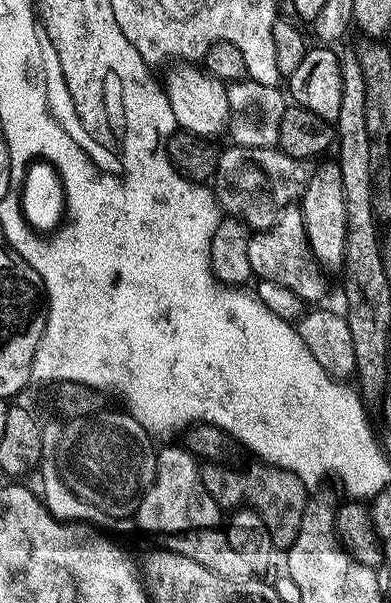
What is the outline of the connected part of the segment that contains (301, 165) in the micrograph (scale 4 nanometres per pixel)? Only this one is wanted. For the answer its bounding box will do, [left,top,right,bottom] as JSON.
[214,147,314,229]

